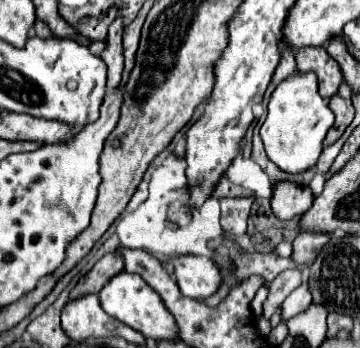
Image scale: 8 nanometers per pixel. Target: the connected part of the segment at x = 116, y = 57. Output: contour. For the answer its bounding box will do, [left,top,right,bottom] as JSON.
[100,18,124,88]

